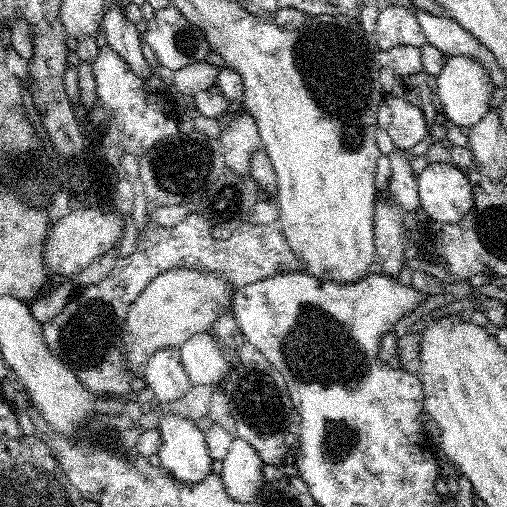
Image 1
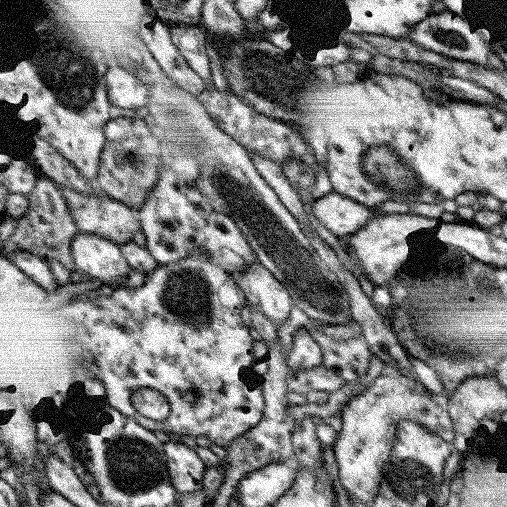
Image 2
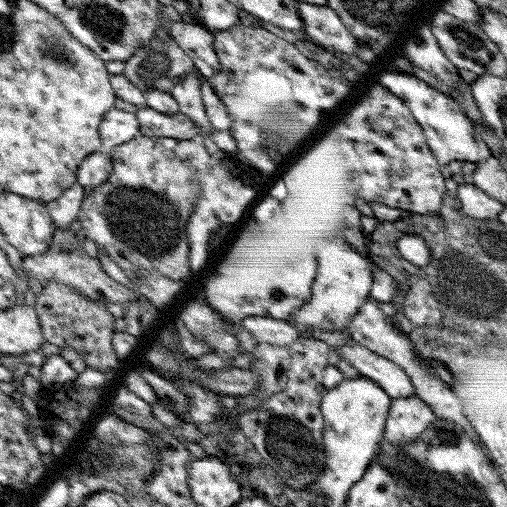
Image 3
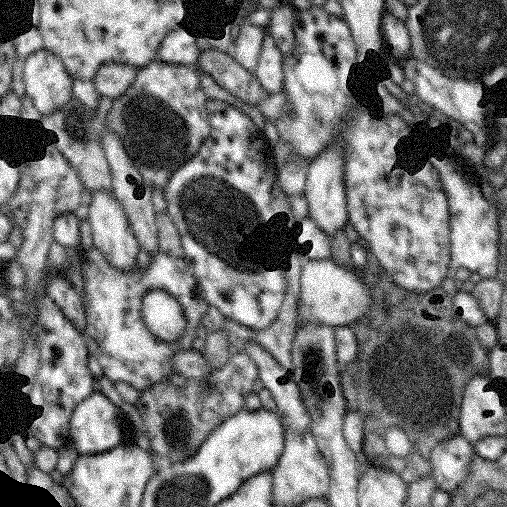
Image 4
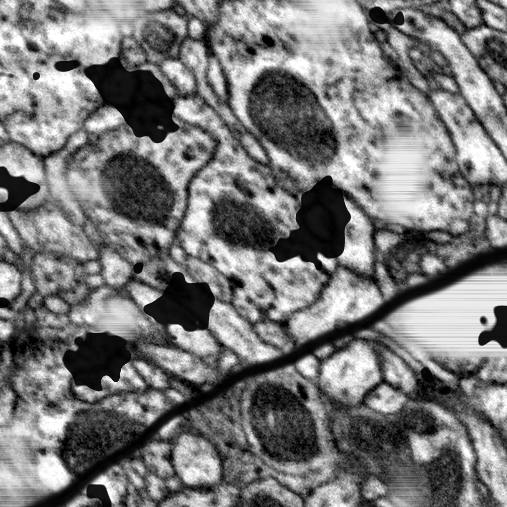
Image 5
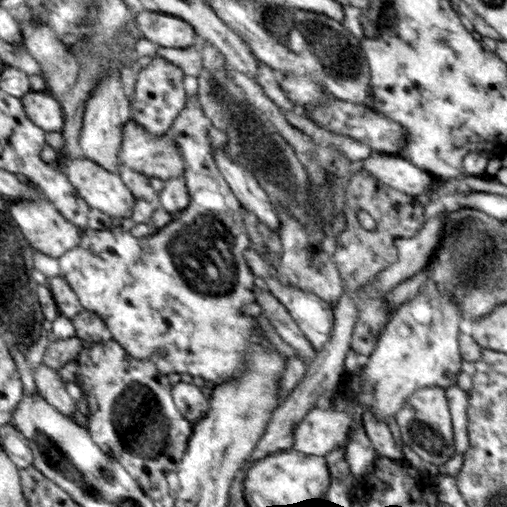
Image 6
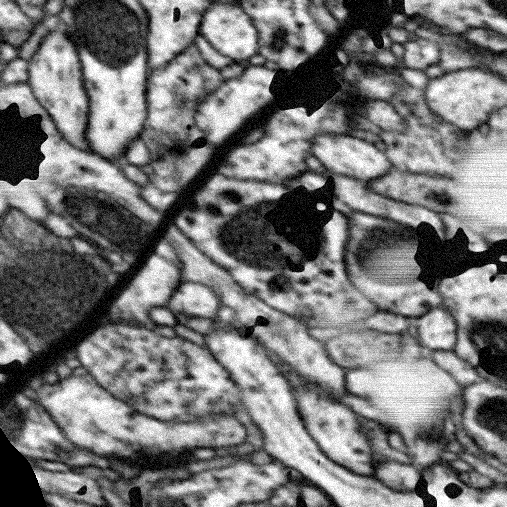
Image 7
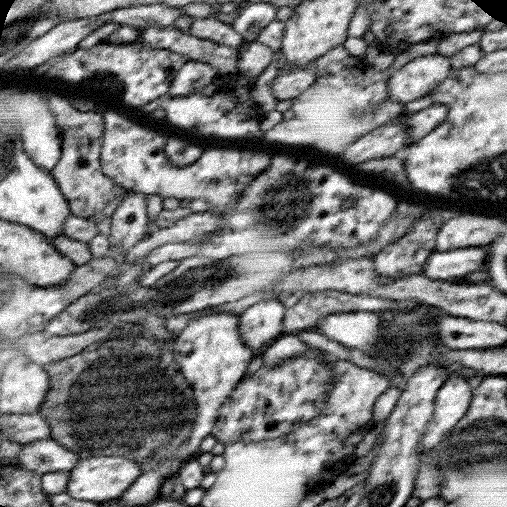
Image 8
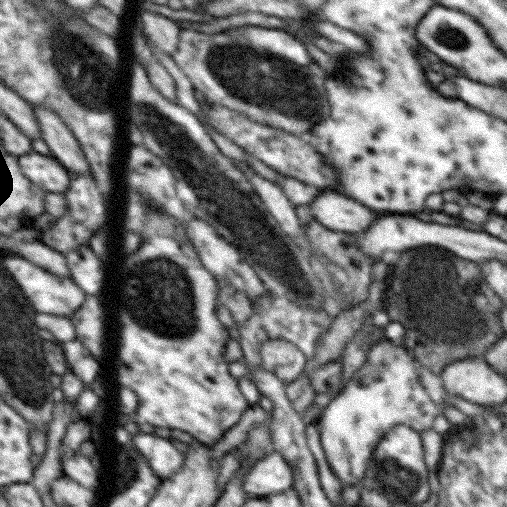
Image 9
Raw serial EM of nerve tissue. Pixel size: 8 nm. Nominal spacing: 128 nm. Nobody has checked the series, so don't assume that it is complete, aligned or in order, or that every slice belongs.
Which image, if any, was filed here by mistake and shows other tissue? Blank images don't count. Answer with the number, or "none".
1

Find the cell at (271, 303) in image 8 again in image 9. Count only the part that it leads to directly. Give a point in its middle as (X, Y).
(340, 214)

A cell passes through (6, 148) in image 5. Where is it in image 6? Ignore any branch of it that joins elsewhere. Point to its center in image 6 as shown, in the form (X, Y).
(43, 107)

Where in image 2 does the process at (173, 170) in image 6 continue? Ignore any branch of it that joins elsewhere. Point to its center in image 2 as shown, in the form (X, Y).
(98, 214)

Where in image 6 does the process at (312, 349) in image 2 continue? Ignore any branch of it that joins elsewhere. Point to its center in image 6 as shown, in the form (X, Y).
(313, 316)

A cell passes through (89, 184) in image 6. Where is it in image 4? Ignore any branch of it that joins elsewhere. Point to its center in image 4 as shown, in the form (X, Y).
(112, 238)

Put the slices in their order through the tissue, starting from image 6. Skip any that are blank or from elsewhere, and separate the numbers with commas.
6, 9, 2, 8, 7, 4, 3, 5

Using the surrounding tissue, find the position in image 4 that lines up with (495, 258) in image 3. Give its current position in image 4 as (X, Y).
(452, 365)

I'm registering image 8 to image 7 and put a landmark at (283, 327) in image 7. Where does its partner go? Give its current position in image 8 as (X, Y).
(343, 271)

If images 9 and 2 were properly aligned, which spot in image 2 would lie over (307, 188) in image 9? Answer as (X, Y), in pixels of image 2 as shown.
(320, 190)

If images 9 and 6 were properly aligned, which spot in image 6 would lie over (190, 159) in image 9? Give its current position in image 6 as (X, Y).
(238, 114)

